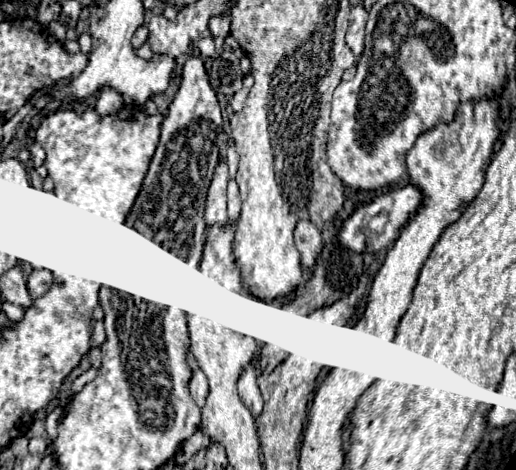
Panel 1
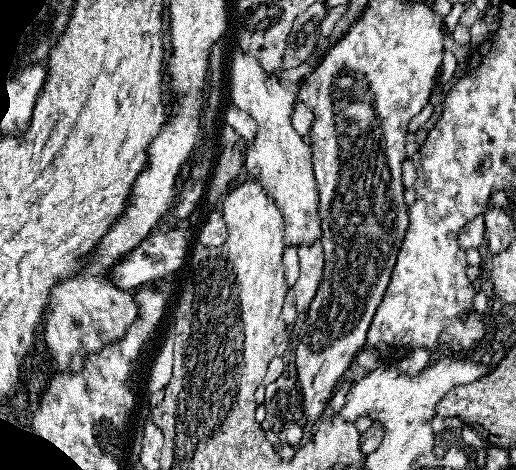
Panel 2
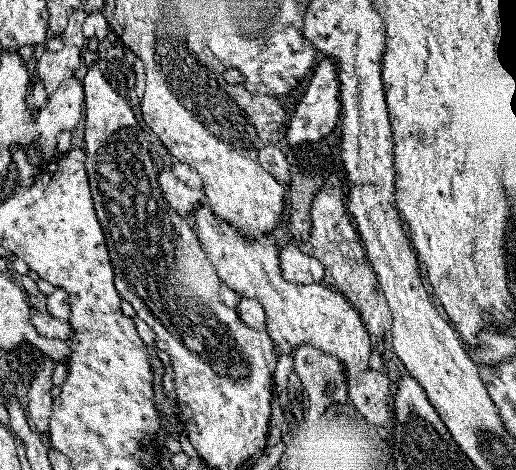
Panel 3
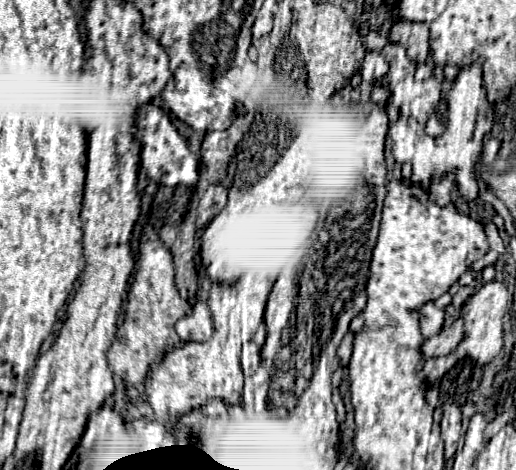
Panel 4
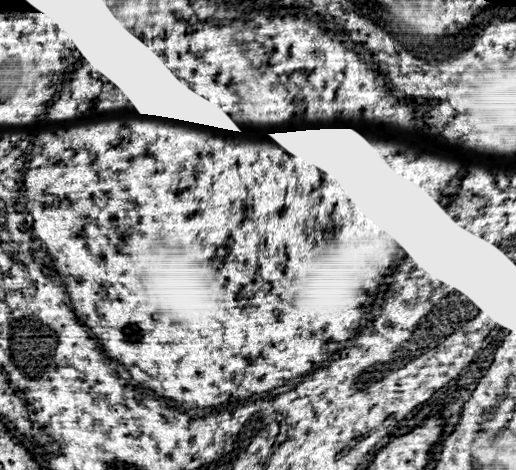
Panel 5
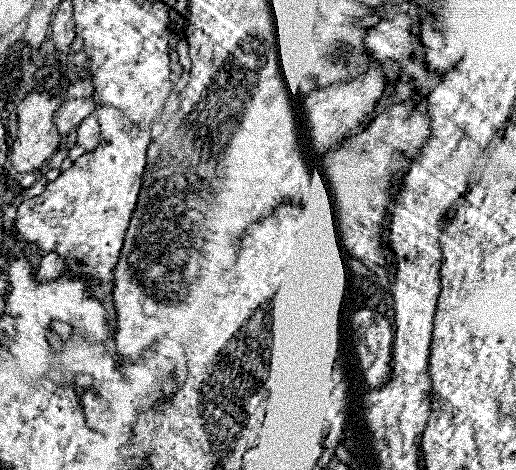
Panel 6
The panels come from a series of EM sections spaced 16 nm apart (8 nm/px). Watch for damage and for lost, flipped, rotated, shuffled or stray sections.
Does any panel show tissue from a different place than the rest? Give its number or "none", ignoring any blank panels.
5

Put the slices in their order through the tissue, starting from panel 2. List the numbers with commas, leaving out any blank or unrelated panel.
2, 1, 6, 4, 3

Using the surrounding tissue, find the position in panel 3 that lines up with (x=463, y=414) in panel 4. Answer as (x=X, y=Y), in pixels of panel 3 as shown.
(x=26, y=393)

